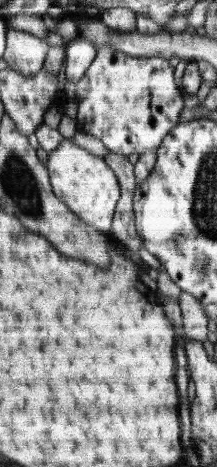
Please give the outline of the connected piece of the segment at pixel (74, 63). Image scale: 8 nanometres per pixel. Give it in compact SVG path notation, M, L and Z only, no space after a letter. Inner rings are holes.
M69 32L64 49L66 51L64 74L70 82L78 82L94 62L95 56L98 54L98 47L78 34Z

